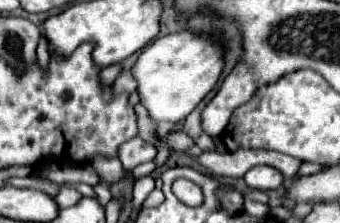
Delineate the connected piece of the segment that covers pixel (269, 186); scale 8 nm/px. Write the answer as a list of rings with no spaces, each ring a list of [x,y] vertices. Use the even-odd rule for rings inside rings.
[[[255,166],[243,176],[243,180],[247,182],[249,188],[255,188],[255,190],[275,190],[283,186],[285,176],[273,166]]]

